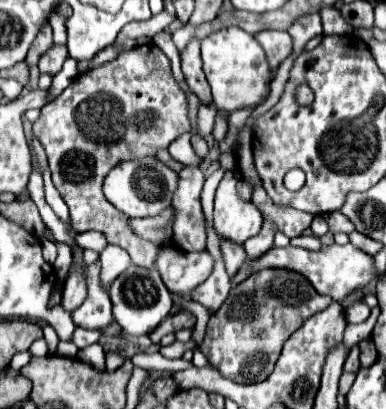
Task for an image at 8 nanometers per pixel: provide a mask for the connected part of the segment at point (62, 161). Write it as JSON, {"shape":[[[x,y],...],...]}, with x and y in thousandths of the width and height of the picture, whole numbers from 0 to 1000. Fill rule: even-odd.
{"shape":[[[352,112],[342,122],[316,127],[301,147],[207,181],[192,191],[192,200],[124,259],[104,269],[104,289],[88,298],[88,328],[109,347],[119,377],[124,377],[124,401],[135,416],[135,445],[145,465],[161,474],[166,494],[181,509],[181,543],[197,567],[228,567],[228,562],[254,562],[275,577],[280,592],[306,597],[321,606],[342,641],[368,655],[394,655],[404,611],[415,597],[373,592],[368,582],[352,582],[342,562],[332,562],[332,528],[301,513],[275,479],[264,474],[264,450],[280,421],[306,406],[311,396],[326,391],[368,391],[378,381],[404,381],[409,367],[435,362],[456,333],[492,323],[492,293],[487,293],[487,240],[456,191],[446,186],[440,147],[430,132],[399,112]]]}

